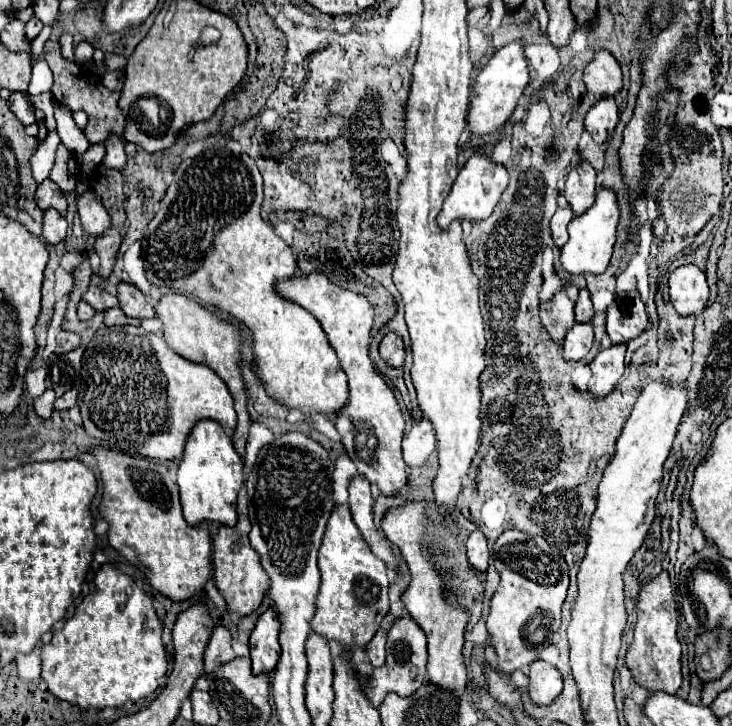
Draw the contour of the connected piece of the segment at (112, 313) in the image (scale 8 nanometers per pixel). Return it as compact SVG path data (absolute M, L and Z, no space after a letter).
M113 307L113 309L109 309L109 311L103 311L103 315L105 315L103 323L105 323L107 327L111 327L111 325L139 325L137 319L127 317L119 307Z

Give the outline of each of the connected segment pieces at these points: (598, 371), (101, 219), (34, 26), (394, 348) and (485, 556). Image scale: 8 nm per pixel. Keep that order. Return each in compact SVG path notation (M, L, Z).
M611 345L609 349L601 349L597 357L591 361L593 377L589 381L589 391L595 397L609 395L619 383L625 371L625 349L627 345Z
M85 191L81 195L77 195L77 209L79 209L79 217L83 223L85 233L91 235L101 235L107 227L109 227L109 215L101 203L101 199L97 199L97 195L93 195L93 191Z
M31 17L31 19L27 21L27 27L25 27L25 37L27 37L29 41L33 41L33 39L41 33L41 29L43 29L43 23L41 23L37 17Z
M387 333L379 343L379 355L381 359L391 367L401 367L405 361L405 345L403 339L395 333Z
M477 529L469 535L467 539L467 557L473 569L485 573L487 565L489 565L489 547L487 547L487 539L485 535Z

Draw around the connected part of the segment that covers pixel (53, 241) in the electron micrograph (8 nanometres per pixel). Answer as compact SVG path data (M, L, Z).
M47 209L43 215L43 239L49 245L57 245L65 239L65 235L67 235L65 217L55 209Z

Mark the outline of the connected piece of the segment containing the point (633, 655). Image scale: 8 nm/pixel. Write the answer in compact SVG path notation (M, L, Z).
M661 571L651 581L647 581L639 593L637 601L637 623L633 633L633 643L625 655L625 663L641 687L651 693L665 691L677 693L681 687L681 643L677 639L677 609L671 591L669 573Z

